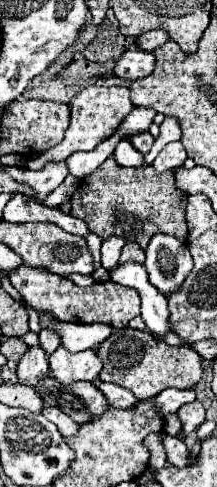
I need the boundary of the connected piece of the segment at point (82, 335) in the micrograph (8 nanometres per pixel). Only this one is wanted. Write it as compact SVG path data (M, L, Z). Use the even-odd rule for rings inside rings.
M39 313L39 325L45 329L53 329L59 335L61 345L71 353L97 347L113 331L109 325L103 325L103 323L85 325L85 323L59 321L51 313Z

